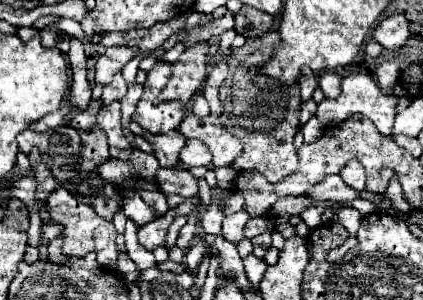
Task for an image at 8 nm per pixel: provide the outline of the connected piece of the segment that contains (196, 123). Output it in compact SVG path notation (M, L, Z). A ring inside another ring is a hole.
M190 114L182 120L180 132L186 138L202 140L208 146L208 150L212 152L214 166L230 166L232 160L236 156L240 156L240 142L214 116L198 118L198 116Z

